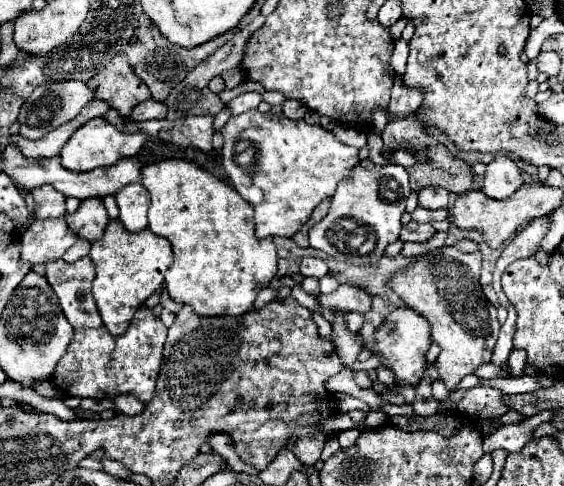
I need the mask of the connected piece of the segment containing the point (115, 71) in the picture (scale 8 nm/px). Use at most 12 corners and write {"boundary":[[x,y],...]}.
{"boundary":[[123,54],[91,78],[95,98],[129,122],[151,98]]}

